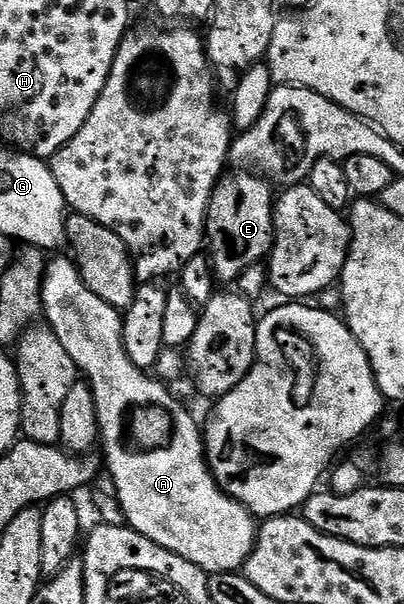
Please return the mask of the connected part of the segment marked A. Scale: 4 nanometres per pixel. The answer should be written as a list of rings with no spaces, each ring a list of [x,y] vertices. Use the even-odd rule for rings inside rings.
[[[52,256],[46,262],[46,269],[44,271],[42,314],[45,316],[46,324],[57,335],[57,339],[61,339],[61,347],[65,347],[65,351],[69,351],[69,359],[73,359],[76,369],[79,370],[87,384],[94,391],[95,402],[97,403],[101,450],[103,449],[107,455],[107,461],[105,457],[105,469],[106,472],[107,469],[111,472],[111,481],[115,484],[115,487],[113,486],[113,494],[124,509],[124,515],[127,519],[126,524],[130,528],[137,530],[141,535],[145,535],[145,539],[153,539],[153,543],[165,547],[165,551],[173,551],[173,555],[181,555],[181,559],[189,559],[189,563],[197,563],[197,567],[201,567],[208,575],[213,573],[234,573],[242,570],[246,566],[249,555],[255,546],[257,521],[241,502],[228,497],[220,485],[216,483],[215,476],[211,474],[211,468],[207,466],[205,437],[201,432],[200,422],[199,425],[195,422],[194,415],[167,390],[170,388],[162,380],[156,379],[150,372],[138,369],[131,362],[123,342],[123,319],[120,310],[114,309],[109,303],[105,303],[105,299],[101,299],[97,295],[93,295],[93,291],[89,291],[89,287],[83,282],[83,276],[79,274],[79,266],[75,264],[70,256],[53,257],[55,256]]]

